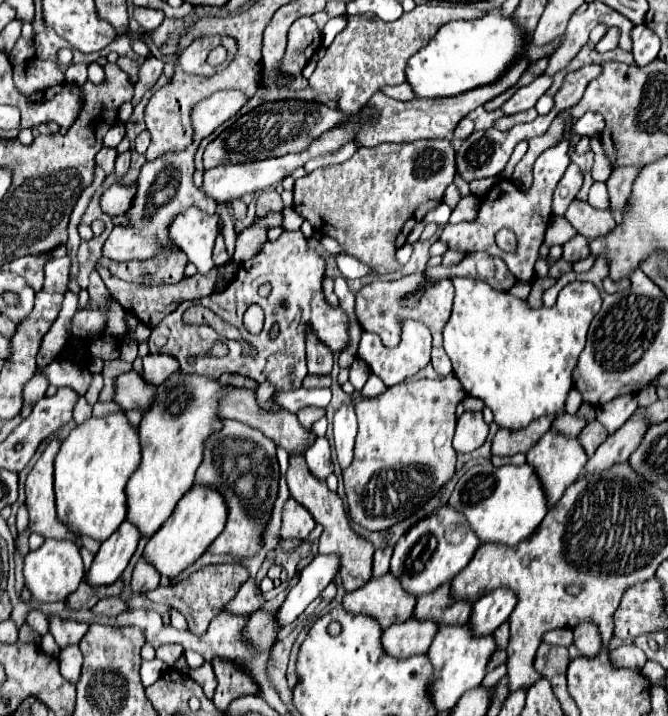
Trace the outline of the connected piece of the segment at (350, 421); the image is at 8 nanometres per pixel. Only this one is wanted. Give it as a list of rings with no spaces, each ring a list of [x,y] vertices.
[[[345,404],[334,415],[334,443],[336,443],[338,463],[342,469],[346,469],[352,463],[356,431],[358,431],[358,422],[354,406]]]

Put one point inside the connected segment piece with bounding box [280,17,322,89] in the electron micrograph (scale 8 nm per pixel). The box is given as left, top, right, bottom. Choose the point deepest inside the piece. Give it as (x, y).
(304, 38)

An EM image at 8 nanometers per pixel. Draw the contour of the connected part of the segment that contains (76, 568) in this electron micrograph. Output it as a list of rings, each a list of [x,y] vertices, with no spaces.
[[[46,539],[44,545],[36,551],[30,551],[24,557],[24,577],[26,587],[32,591],[32,597],[42,603],[52,601],[64,601],[70,593],[74,593],[84,577],[84,565],[80,557],[80,549],[74,541],[58,541],[58,539]]]

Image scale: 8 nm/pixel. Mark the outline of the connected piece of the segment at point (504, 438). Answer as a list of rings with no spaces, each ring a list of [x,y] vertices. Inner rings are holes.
[[[540,417],[532,421],[526,429],[510,431],[500,429],[492,441],[492,455],[516,455],[526,453],[554,423],[556,417]]]

